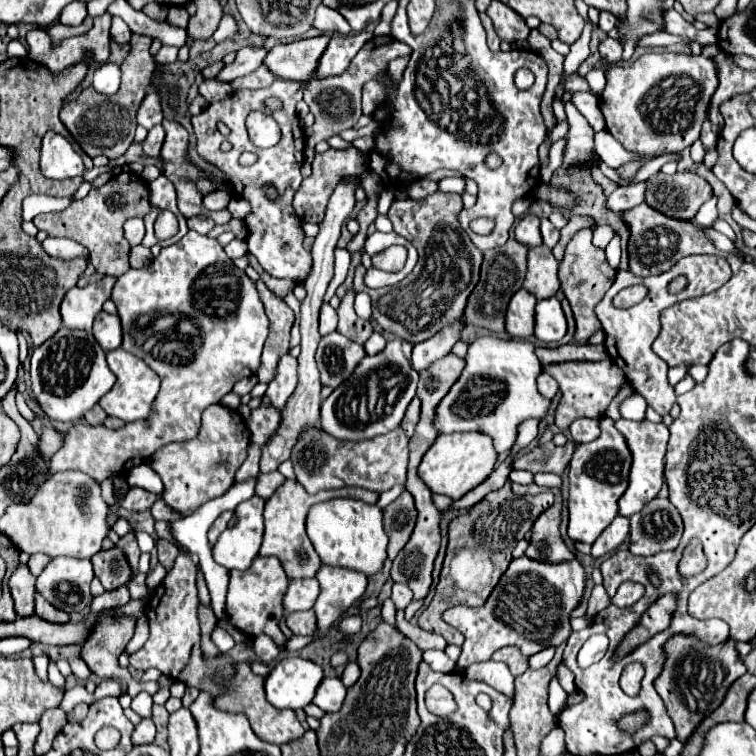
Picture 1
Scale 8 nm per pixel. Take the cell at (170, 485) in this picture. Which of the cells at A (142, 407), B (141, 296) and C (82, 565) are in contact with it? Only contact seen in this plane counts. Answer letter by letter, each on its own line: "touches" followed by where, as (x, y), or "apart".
A: apart
B: touches (188, 439)
C: apart

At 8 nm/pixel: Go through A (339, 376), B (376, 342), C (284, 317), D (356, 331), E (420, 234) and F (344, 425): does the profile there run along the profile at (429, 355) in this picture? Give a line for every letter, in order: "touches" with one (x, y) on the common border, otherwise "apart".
A: apart
B: apart
C: apart
D: apart
E: touches (438, 332)
F: touches (410, 361)

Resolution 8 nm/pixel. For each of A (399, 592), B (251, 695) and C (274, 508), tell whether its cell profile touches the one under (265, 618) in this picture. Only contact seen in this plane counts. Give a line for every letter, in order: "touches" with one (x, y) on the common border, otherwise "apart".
A: apart
B: apart
C: touches (280, 563)

